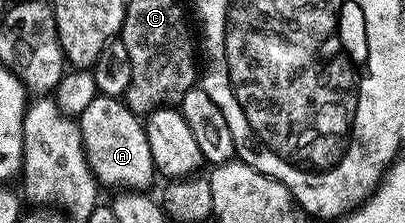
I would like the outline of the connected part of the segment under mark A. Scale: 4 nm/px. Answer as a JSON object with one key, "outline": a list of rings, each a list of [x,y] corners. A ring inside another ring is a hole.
{"outline":[[[96,96],[92,99],[92,103],[88,103],[88,107],[84,107],[77,122],[82,131],[90,169],[103,186],[118,185],[114,187],[123,187],[128,191],[146,191],[151,188],[149,185],[153,183],[154,177],[156,178],[156,170],[152,163],[152,151],[148,151],[148,135],[139,114],[131,111],[126,106],[125,100],[117,97]]]}

